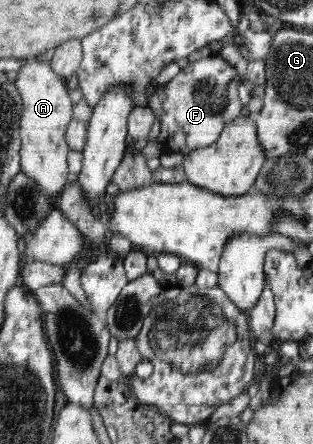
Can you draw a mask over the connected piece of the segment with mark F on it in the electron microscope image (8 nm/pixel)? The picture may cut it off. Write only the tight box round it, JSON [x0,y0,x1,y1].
[147,54,241,156]

